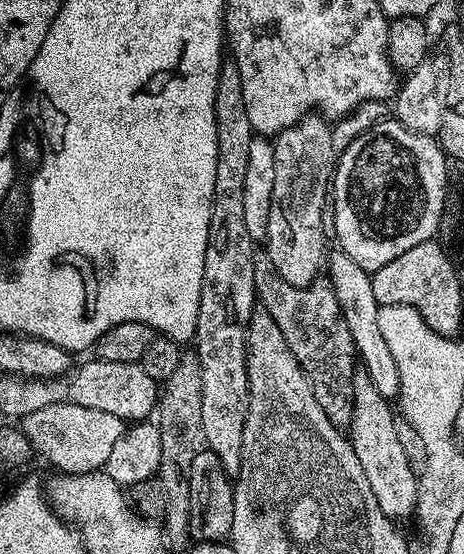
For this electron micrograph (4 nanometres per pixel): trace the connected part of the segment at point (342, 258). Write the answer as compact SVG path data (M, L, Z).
M335 251L335 254L328 256L325 261L325 277L331 282L333 295L337 295L337 303L341 307L341 315L353 335L355 352L362 368L369 375L373 387L381 391L381 395L388 399L398 398L399 381L397 366L393 361L393 354L389 351L388 344L385 343L384 336L381 335L377 325L377 317L380 305L376 297L373 296L373 283L371 274L365 271L365 267L357 267L349 255L342 251Z

